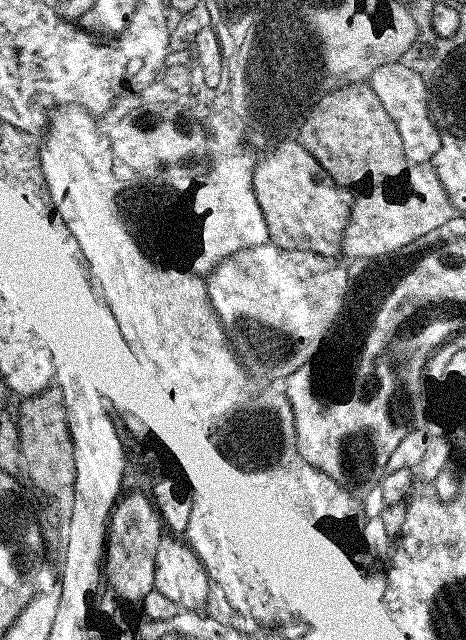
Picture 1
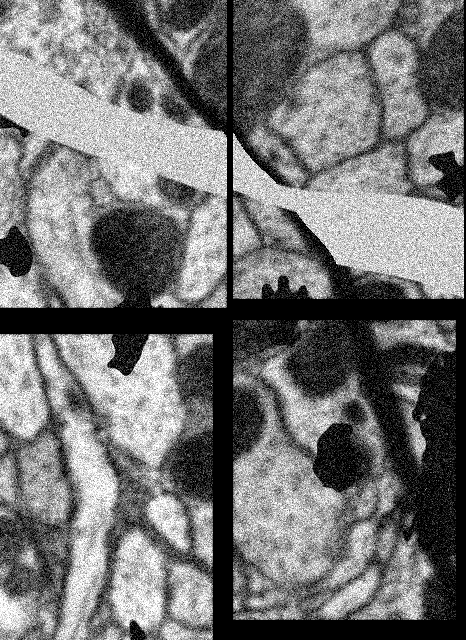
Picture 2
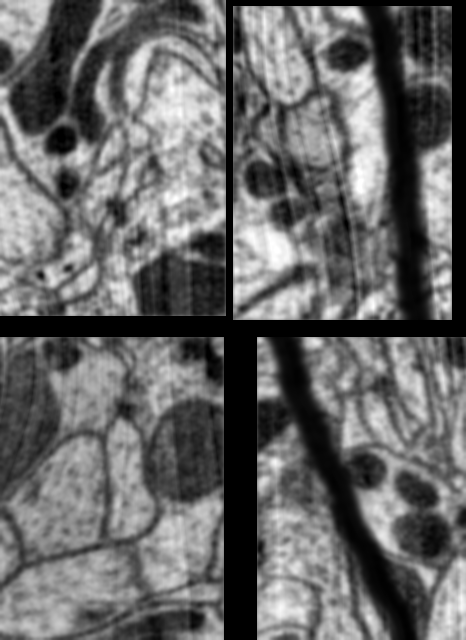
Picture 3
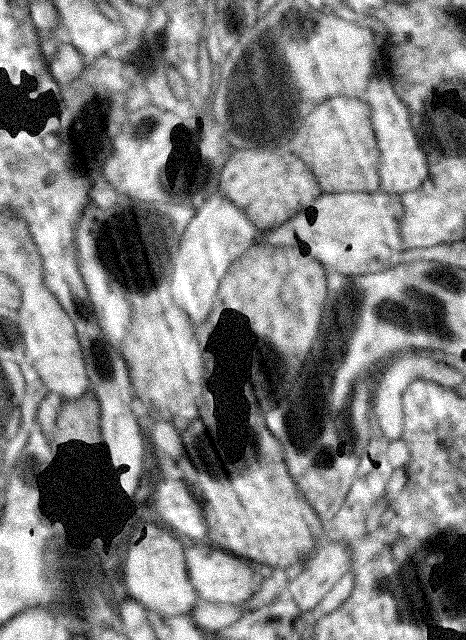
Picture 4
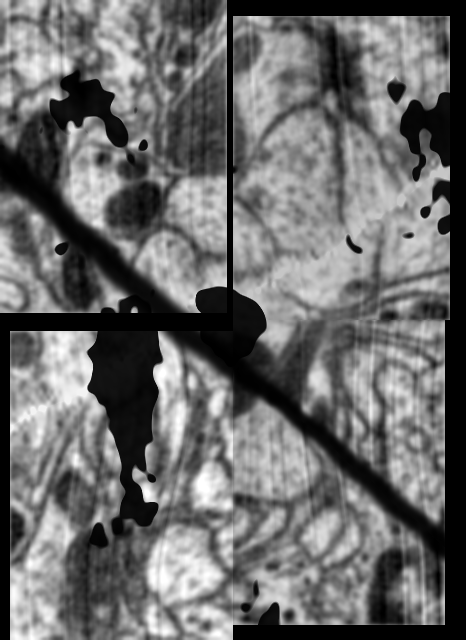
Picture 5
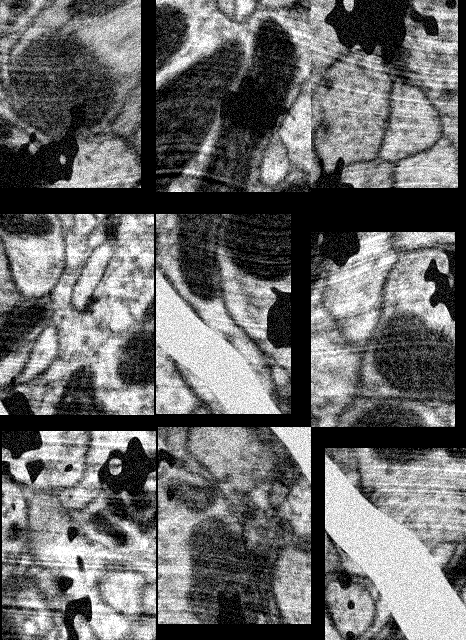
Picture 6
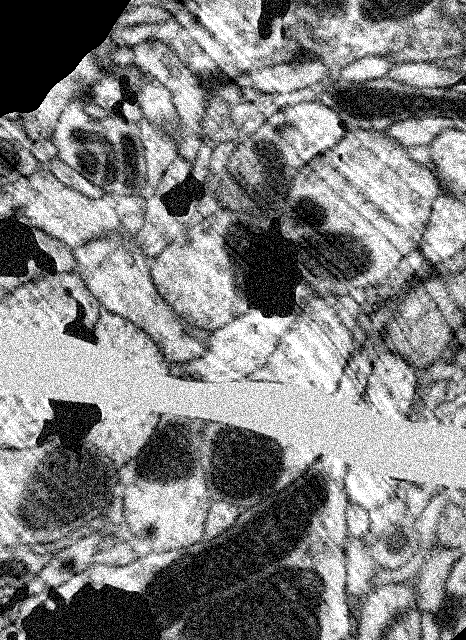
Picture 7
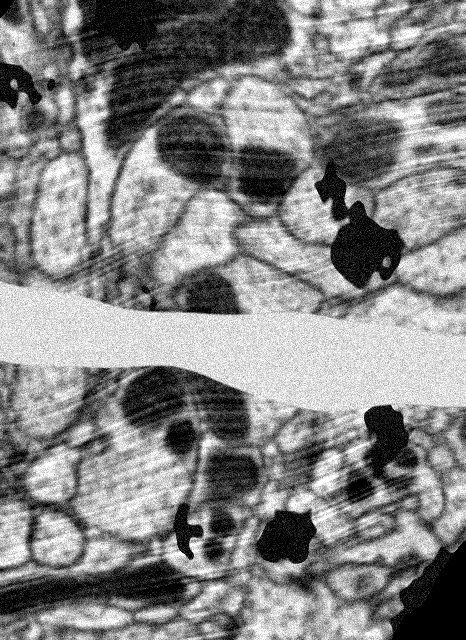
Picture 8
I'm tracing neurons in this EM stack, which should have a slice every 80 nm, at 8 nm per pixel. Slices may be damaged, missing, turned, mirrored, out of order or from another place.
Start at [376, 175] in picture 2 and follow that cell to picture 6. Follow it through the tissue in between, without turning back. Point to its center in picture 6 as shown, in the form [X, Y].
[47, 452]

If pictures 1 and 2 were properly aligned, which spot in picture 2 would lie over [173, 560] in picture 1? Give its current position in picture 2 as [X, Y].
[189, 582]

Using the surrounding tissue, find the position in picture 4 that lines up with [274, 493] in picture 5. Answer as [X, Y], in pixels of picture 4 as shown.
[269, 552]

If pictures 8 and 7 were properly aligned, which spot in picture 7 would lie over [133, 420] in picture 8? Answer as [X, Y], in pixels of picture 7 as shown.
[363, 250]

